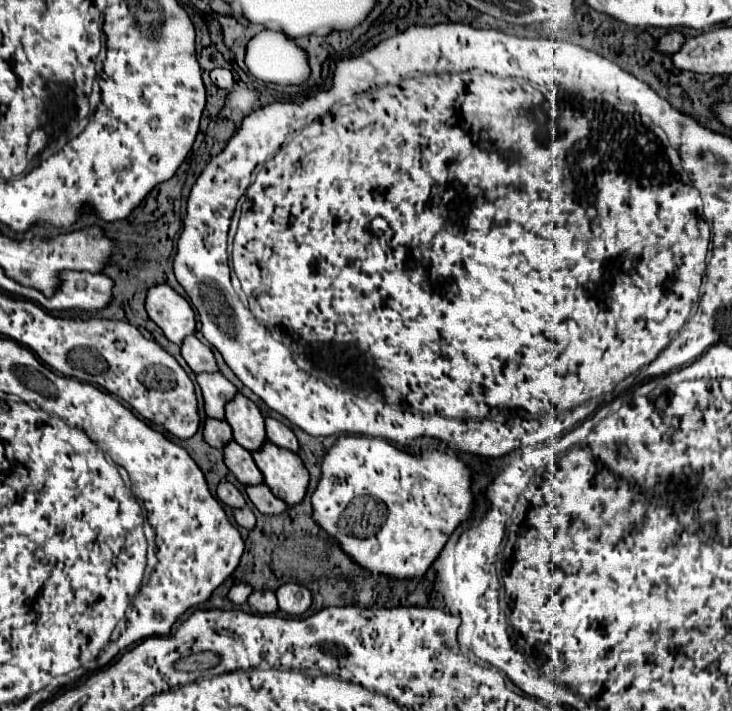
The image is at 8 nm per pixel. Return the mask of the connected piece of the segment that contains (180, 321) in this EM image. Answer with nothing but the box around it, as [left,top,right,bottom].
[145,285,195,345]

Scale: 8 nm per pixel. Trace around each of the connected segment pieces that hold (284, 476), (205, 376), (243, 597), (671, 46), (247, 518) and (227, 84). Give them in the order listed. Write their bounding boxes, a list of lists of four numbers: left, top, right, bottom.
[[253,441,309,507],[197,373,239,419],[229,583,253,605],[657,31,685,55],[235,507,255,529],[213,69,235,91]]

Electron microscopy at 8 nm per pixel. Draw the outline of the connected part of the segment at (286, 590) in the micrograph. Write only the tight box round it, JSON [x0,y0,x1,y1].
[277,583,313,615]

